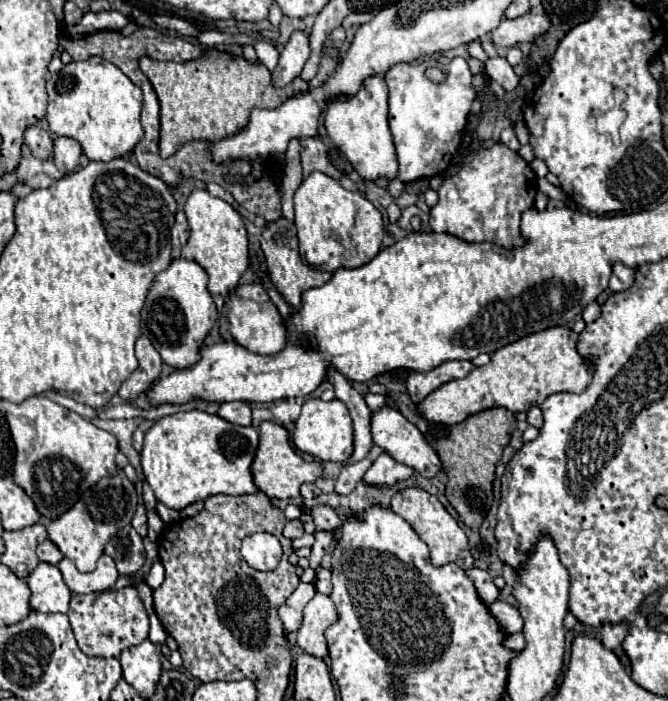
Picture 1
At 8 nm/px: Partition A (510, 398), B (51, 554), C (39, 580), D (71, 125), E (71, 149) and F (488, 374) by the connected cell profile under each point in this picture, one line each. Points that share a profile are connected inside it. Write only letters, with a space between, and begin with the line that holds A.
A F
B
C
D
E

